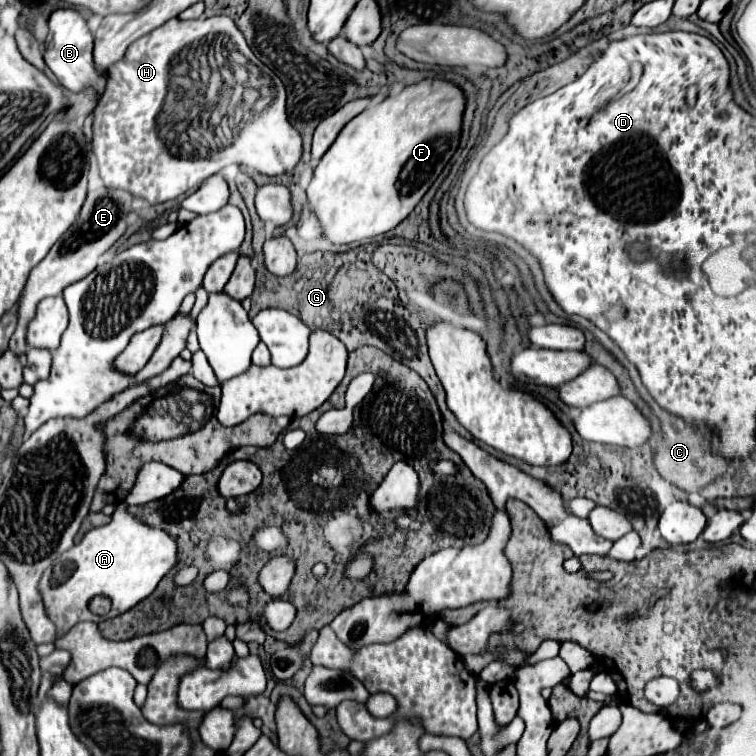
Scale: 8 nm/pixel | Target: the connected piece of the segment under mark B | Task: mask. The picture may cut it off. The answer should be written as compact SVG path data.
M57 9L51 13L49 19L49 35L45 41L45 63L47 67L55 73L59 83L67 87L69 91L81 91L85 87L91 87L99 93L103 93L105 87L105 77L99 77L95 69L91 67L91 45L93 45L93 35L87 29L85 17L75 11L75 9Z

